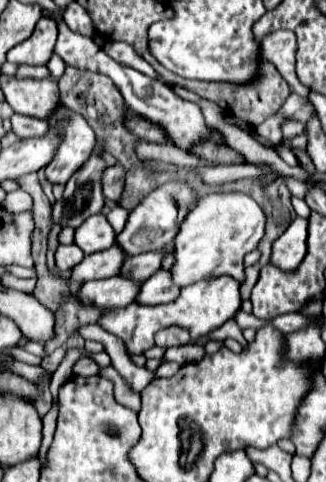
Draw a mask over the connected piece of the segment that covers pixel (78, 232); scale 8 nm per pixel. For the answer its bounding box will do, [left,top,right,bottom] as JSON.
[73,214,115,254]

